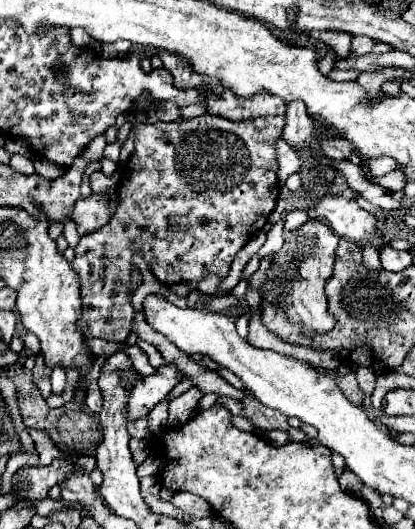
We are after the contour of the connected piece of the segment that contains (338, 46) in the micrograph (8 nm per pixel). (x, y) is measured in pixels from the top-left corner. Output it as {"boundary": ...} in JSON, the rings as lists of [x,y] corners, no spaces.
{"boundary":[[[309,32],[313,38],[319,42],[335,48],[339,56],[349,56],[349,46],[351,46],[351,36],[347,32]]]}

